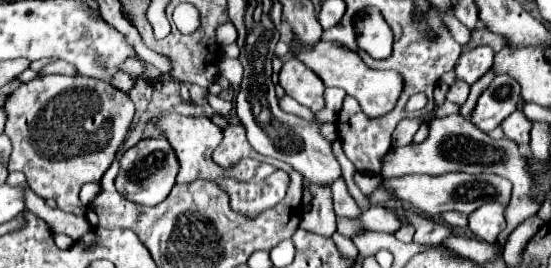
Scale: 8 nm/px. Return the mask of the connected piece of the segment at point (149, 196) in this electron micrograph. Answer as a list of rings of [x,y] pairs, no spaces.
[[[142,139],[132,149],[128,149],[120,159],[120,173],[116,177],[116,189],[130,201],[140,205],[158,205],[162,203],[170,189],[174,187],[178,173],[178,161],[172,151],[172,147],[166,143],[166,139]]]

